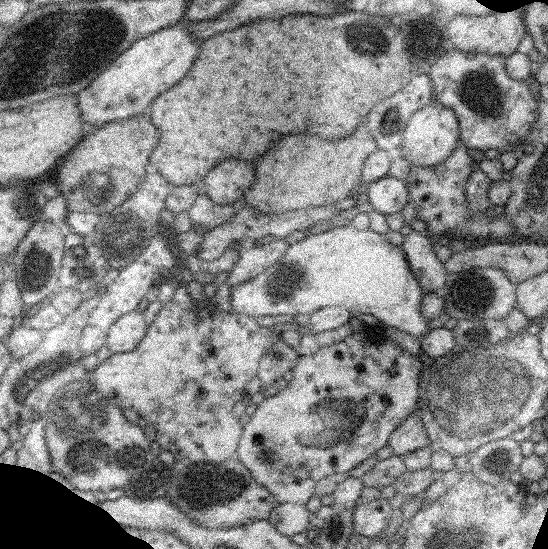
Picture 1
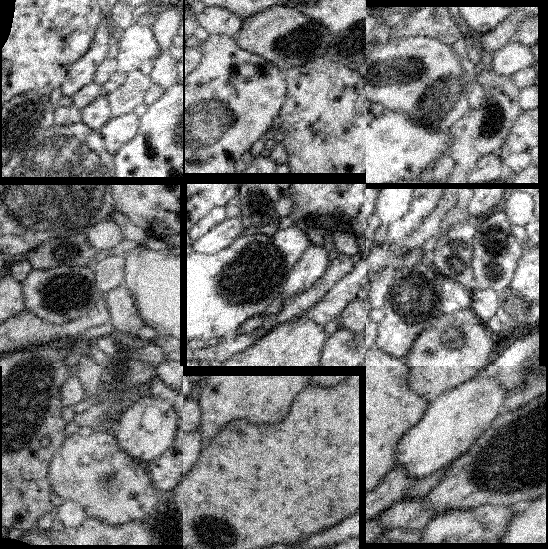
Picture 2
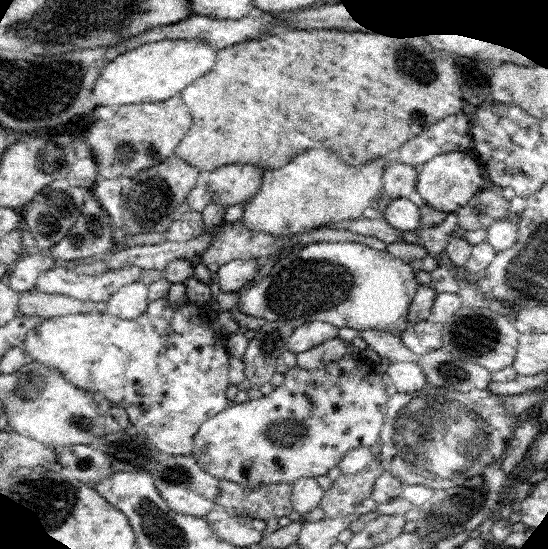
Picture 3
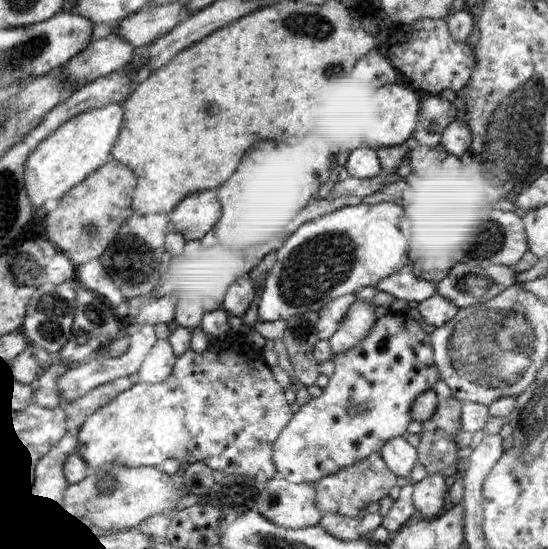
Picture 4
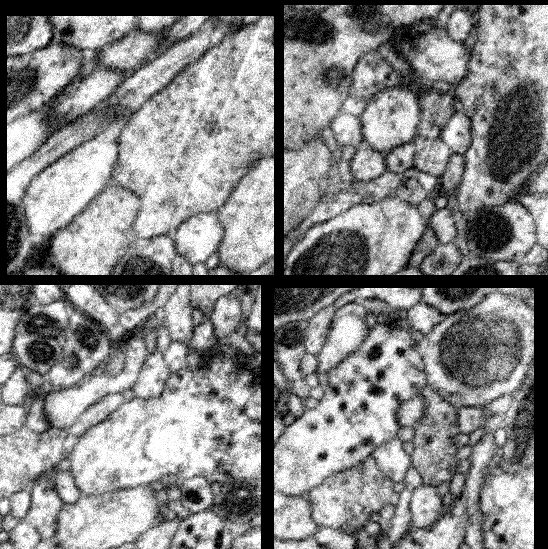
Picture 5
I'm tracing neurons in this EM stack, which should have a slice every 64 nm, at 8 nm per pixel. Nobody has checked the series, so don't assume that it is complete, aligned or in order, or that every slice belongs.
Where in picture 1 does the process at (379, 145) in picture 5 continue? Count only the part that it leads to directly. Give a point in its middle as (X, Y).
(433, 134)

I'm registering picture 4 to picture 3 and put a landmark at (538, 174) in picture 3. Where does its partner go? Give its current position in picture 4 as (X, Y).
(466, 67)

